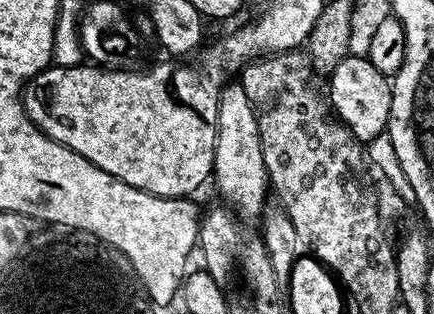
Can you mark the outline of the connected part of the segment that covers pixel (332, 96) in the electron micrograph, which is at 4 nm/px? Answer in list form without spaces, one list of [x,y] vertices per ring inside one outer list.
[[[348,54],[343,61],[339,61],[339,65],[335,65],[327,83],[329,83],[327,102],[332,114],[345,124],[354,139],[362,145],[368,145],[372,139],[380,140],[389,126],[393,96],[393,88],[387,76],[379,73],[379,69],[375,69],[375,65],[371,65],[367,57]]]

